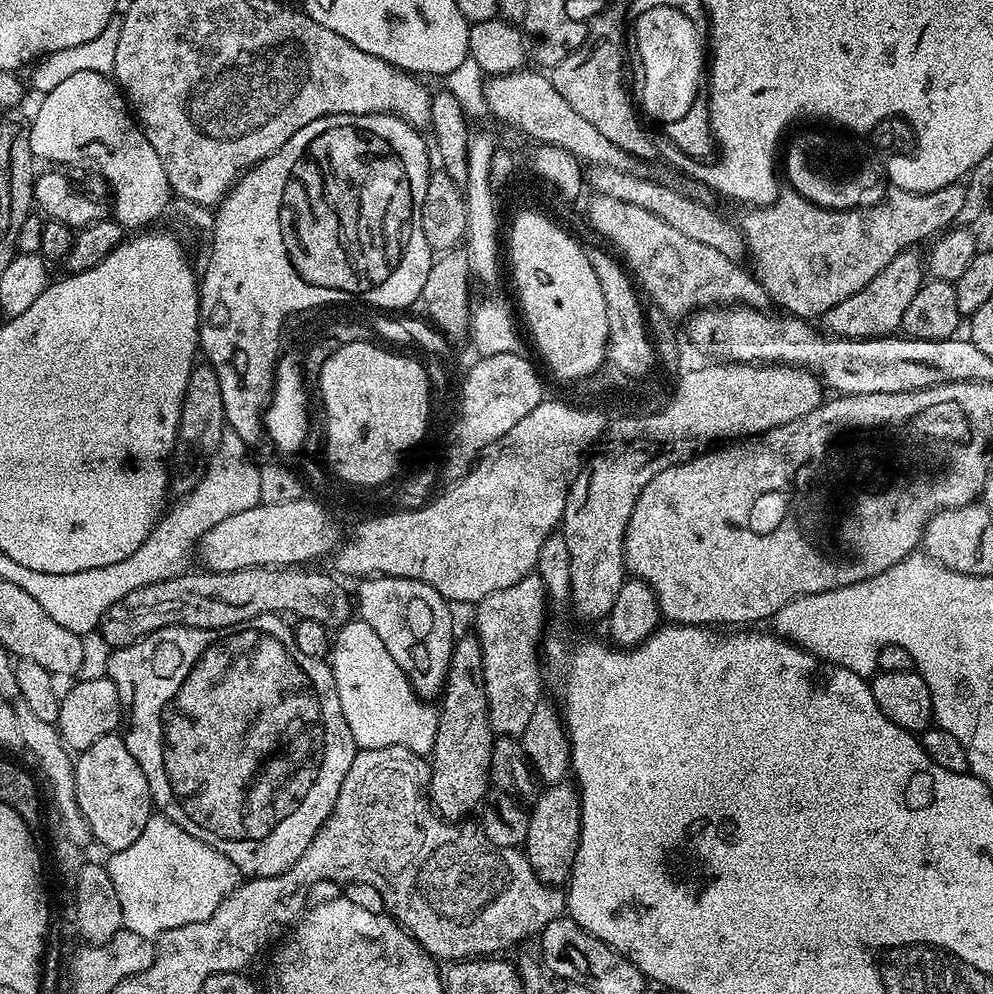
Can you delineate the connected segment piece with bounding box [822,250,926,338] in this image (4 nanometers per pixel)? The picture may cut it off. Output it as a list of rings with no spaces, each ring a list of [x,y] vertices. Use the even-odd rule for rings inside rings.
[[[916,250],[900,252],[883,268],[858,294],[850,294],[843,302],[838,302],[822,317],[823,327],[837,338],[871,338],[893,335],[903,325],[906,306],[914,302],[914,294],[924,284],[926,264]],[[828,327],[828,328],[827,328]]]

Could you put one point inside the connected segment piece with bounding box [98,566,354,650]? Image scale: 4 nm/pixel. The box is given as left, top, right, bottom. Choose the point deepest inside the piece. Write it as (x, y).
(208, 600)

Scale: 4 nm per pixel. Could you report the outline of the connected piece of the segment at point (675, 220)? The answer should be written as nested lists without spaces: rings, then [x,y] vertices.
[[[593,167],[587,173],[586,180],[593,188],[591,191],[597,196],[618,198],[620,202],[630,202],[631,205],[642,206],[644,210],[650,210],[650,214],[658,214],[666,226],[674,226],[686,238],[694,238],[694,242],[702,242],[702,246],[711,246],[718,250],[718,254],[726,254],[734,262],[740,262],[748,256],[748,242],[744,239],[744,233],[735,223],[732,224],[724,217],[719,216],[715,207],[702,204],[697,200],[691,200],[683,191],[658,184],[653,178],[626,174],[622,170],[610,170],[609,168]]]

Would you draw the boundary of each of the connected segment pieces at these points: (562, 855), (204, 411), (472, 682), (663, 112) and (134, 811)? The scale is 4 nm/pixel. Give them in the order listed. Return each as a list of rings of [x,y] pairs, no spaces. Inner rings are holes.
[[[571,783],[545,787],[531,805],[523,851],[543,884],[560,886],[569,879],[580,845],[580,794]]]
[[[200,362],[193,367],[190,382],[180,411],[176,444],[170,457],[170,488],[174,493],[187,494],[206,474],[210,458],[218,450],[218,442],[226,431],[224,411],[222,410],[222,386],[218,374],[207,362]]]
[[[475,635],[455,641],[448,673],[438,703],[438,730],[430,753],[432,777],[428,795],[435,811],[449,822],[460,822],[467,812],[475,813],[490,791],[490,754],[492,753],[492,719],[488,713],[486,678],[482,668],[482,646]]]
[[[658,8],[642,16],[638,33],[632,36],[632,40],[642,62],[642,96],[638,98],[641,111],[660,124],[679,118],[686,120],[689,117],[688,104],[695,91],[696,74],[706,59],[700,52],[696,32],[690,22],[674,10]]]
[[[123,735],[98,738],[94,746],[83,749],[75,757],[74,790],[78,806],[92,831],[92,840],[111,854],[126,850],[146,830],[146,822],[154,815],[150,782],[142,774],[142,766],[134,762],[134,754],[126,746]]]

